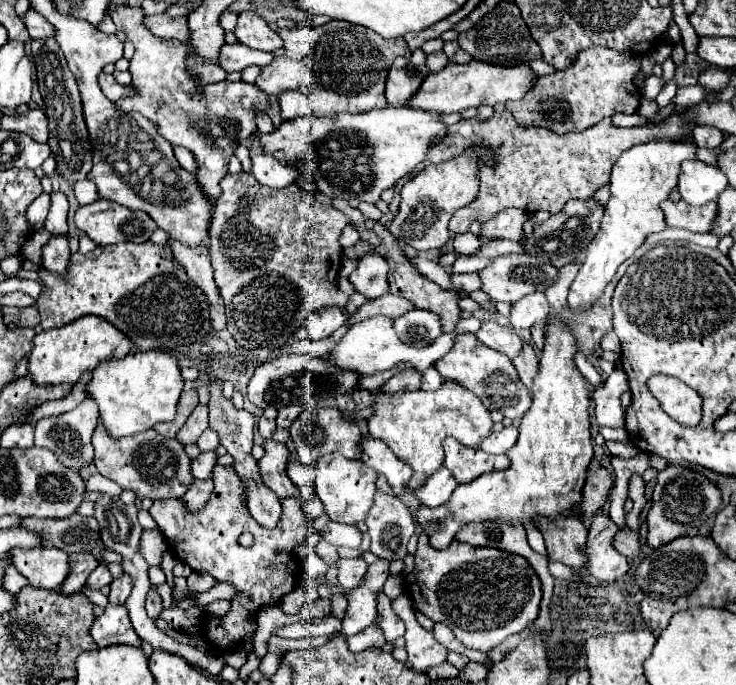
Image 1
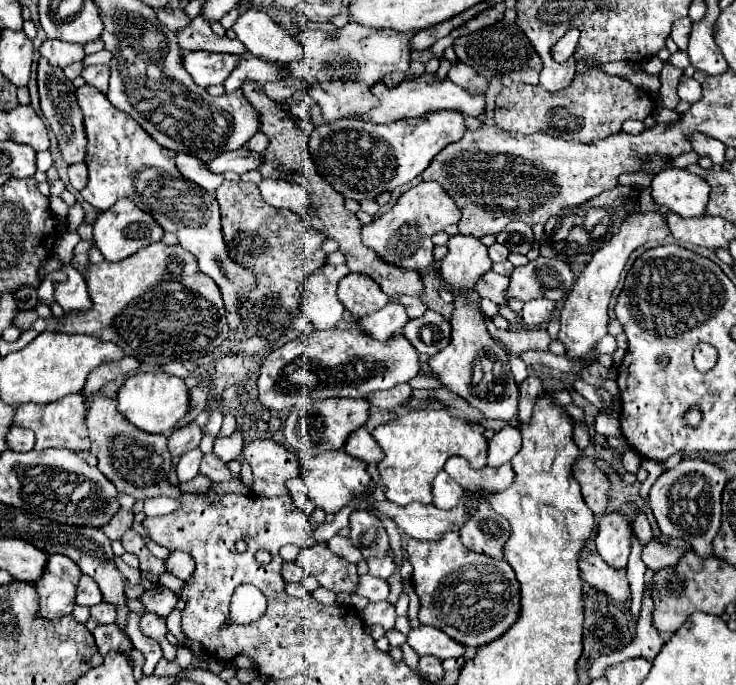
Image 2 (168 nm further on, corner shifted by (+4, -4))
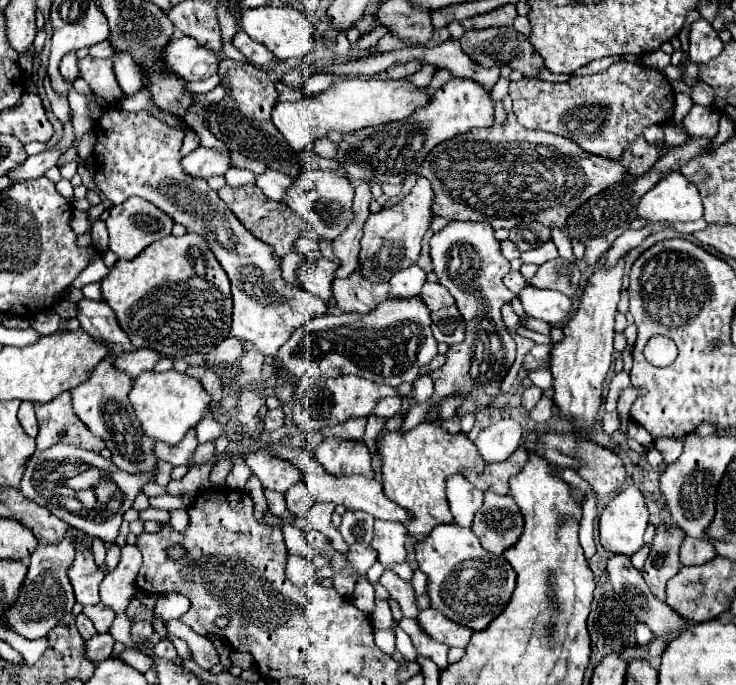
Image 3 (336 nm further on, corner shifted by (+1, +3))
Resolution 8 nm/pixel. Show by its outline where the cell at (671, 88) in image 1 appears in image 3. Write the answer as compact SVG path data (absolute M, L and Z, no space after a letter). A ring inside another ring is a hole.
M699 81L697 85L693 85L691 99L693 99L693 103L697 103L697 105L705 105L705 107L709 107L711 101L713 101L713 89L711 89L709 85L705 85L703 81Z

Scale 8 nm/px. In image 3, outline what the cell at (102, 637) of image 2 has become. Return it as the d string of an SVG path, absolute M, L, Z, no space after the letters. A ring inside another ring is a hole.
M109 631L107 633L97 633L95 637L91 637L87 641L87 657L93 659L95 663L99 663L105 657L111 657L113 645L115 645L115 639L111 637Z

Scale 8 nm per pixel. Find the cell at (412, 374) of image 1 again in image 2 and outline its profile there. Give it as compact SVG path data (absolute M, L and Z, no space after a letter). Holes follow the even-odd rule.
M404 384L404 386L394 386L392 390L384 390L384 392L372 392L372 394L368 394L368 400L376 408L390 410L394 406L400 406L410 396L412 396L412 388L410 388L410 384Z

